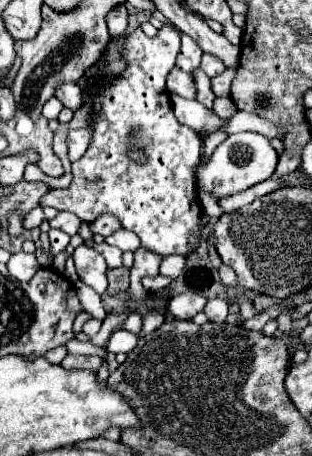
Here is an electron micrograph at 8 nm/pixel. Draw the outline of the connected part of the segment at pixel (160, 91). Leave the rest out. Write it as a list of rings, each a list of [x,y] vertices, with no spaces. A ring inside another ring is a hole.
[[[170,22],[158,30],[158,36],[148,38],[140,28],[136,28],[126,44],[124,44],[124,58],[128,60],[128,68],[124,76],[102,82],[102,84],[88,84],[84,86],[84,94],[94,96],[94,136],[90,140],[88,152],[72,164],[72,184],[68,188],[54,188],[42,196],[40,206],[56,206],[56,210],[74,212],[82,222],[94,222],[102,214],[112,214],[122,222],[122,228],[132,230],[138,234],[142,248],[160,254],[190,254],[190,240],[192,232],[196,232],[196,242],[202,240],[202,208],[198,204],[198,192],[192,178],[192,168],[201,159],[203,141],[198,132],[180,124],[172,112],[170,94],[166,90],[166,76],[174,68],[176,54],[180,50],[180,30]],[[140,148],[146,154],[146,162],[138,164],[130,158],[130,150]]]

